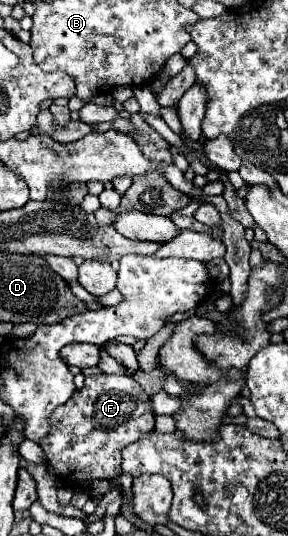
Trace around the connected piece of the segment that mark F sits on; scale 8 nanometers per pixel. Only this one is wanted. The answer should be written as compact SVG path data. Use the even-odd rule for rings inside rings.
M89 375L83 389L51 413L51 431L39 443L57 475L71 481L113 479L121 473L121 449L155 427L149 395L129 375Z

